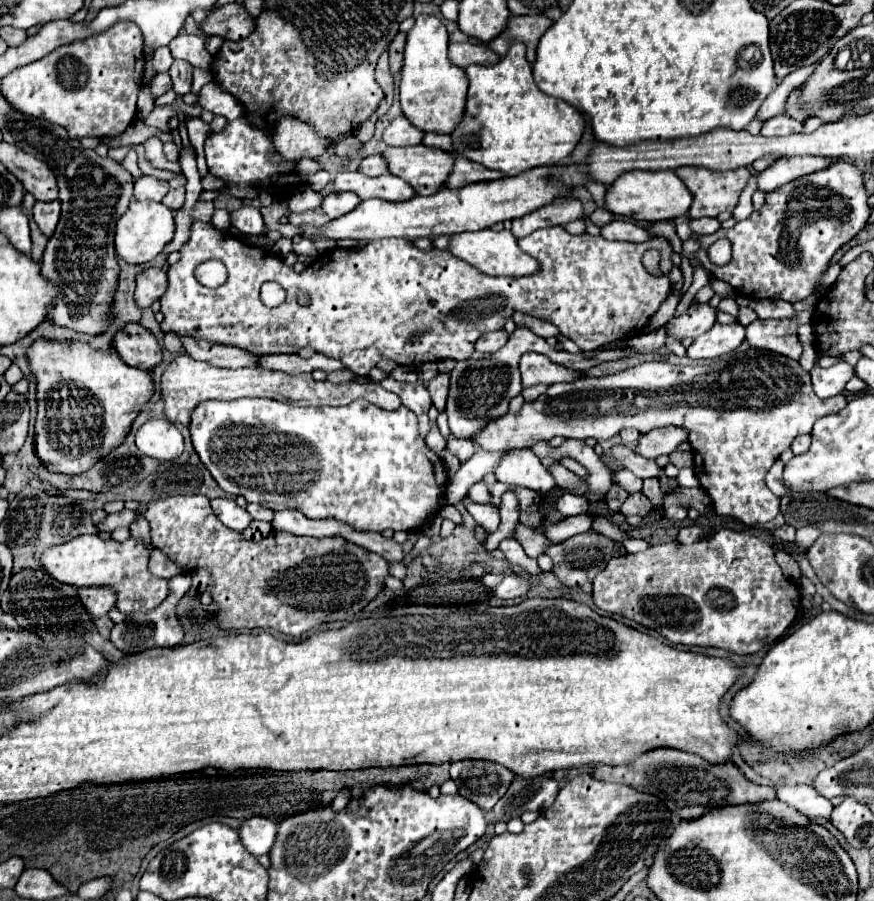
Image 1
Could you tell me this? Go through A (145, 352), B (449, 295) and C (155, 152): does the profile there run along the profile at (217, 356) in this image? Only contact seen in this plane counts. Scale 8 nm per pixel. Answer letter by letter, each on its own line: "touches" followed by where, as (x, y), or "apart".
A: apart
B: touches (220, 342)
C: apart

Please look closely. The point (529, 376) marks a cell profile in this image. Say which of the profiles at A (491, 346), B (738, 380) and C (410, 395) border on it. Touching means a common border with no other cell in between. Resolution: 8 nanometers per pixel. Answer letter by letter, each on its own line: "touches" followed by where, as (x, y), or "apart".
A: apart
B: touches (563, 382)
C: apart

